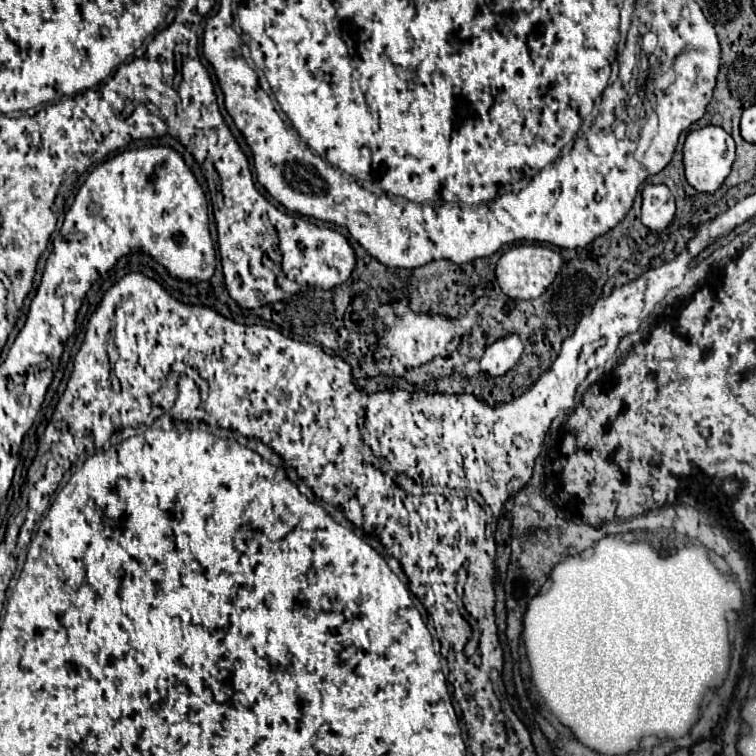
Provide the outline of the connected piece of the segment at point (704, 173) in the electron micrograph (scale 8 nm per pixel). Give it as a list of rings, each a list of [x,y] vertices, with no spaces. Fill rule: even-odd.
[[[703,127],[697,131],[691,131],[685,139],[683,147],[683,165],[685,165],[685,177],[689,185],[693,185],[701,193],[713,193],[717,191],[723,181],[727,179],[731,165],[735,161],[735,141],[733,137],[721,129],[721,127]]]

